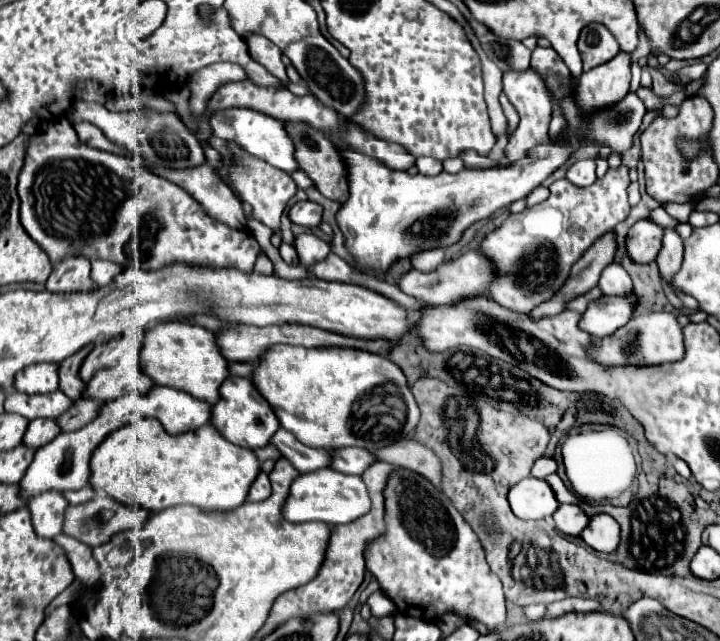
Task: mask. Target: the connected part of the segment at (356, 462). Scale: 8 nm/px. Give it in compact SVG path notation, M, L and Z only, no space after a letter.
M347 447L347 449L337 449L331 451L333 455L333 469L341 473L351 473L351 475L361 475L367 465L373 465L377 461L375 453L371 449L363 447Z

